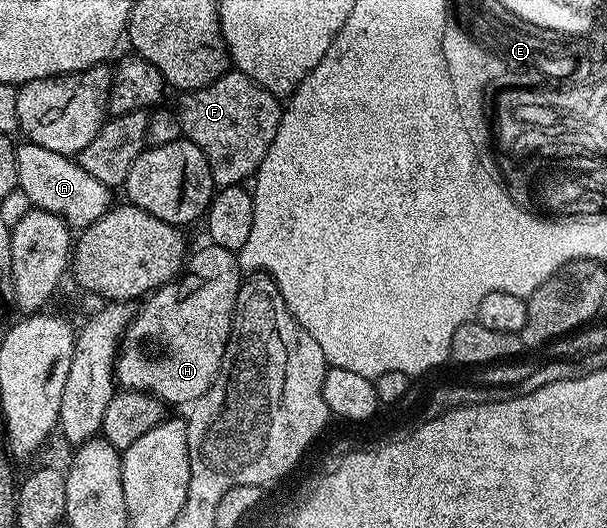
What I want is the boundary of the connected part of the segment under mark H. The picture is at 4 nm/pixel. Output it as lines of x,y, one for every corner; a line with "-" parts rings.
204,246
186,258
185,266
176,279
152,292
130,318
121,336
115,362
115,379
124,390
142,391
166,405
192,405
199,397
203,397
203,393
207,393
207,389
211,389
221,368
229,335
233,332
233,310
243,282
243,272
234,252
222,247

